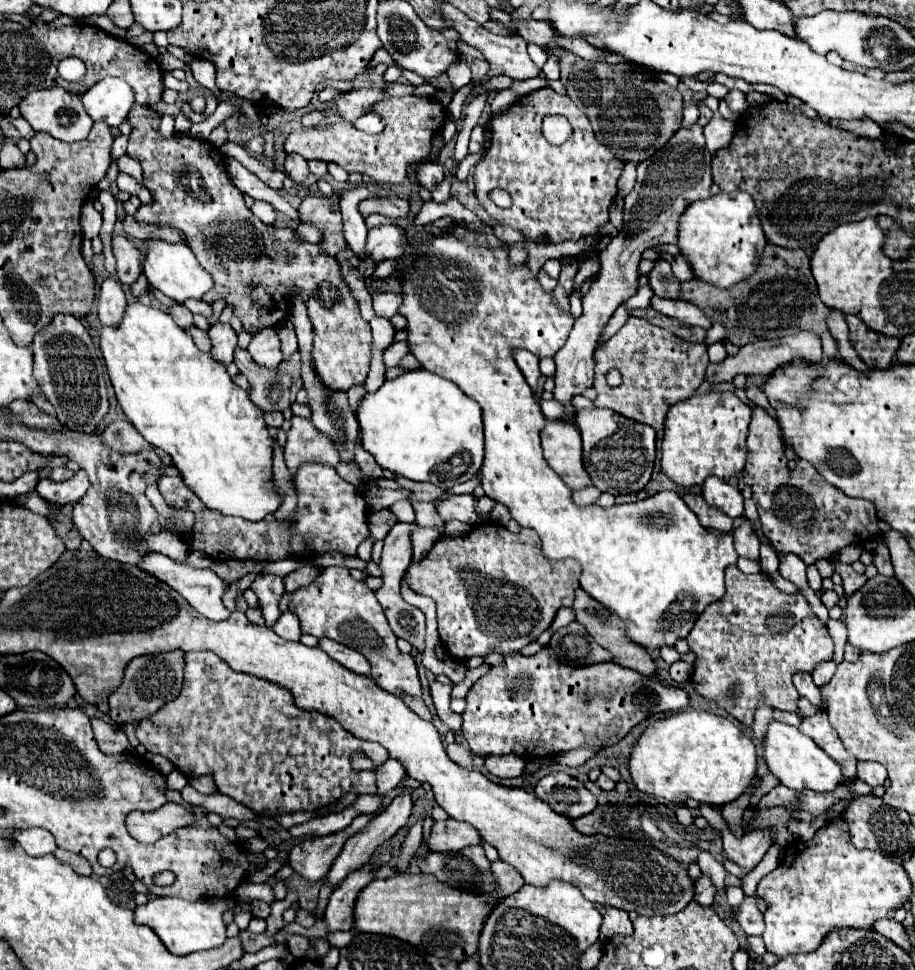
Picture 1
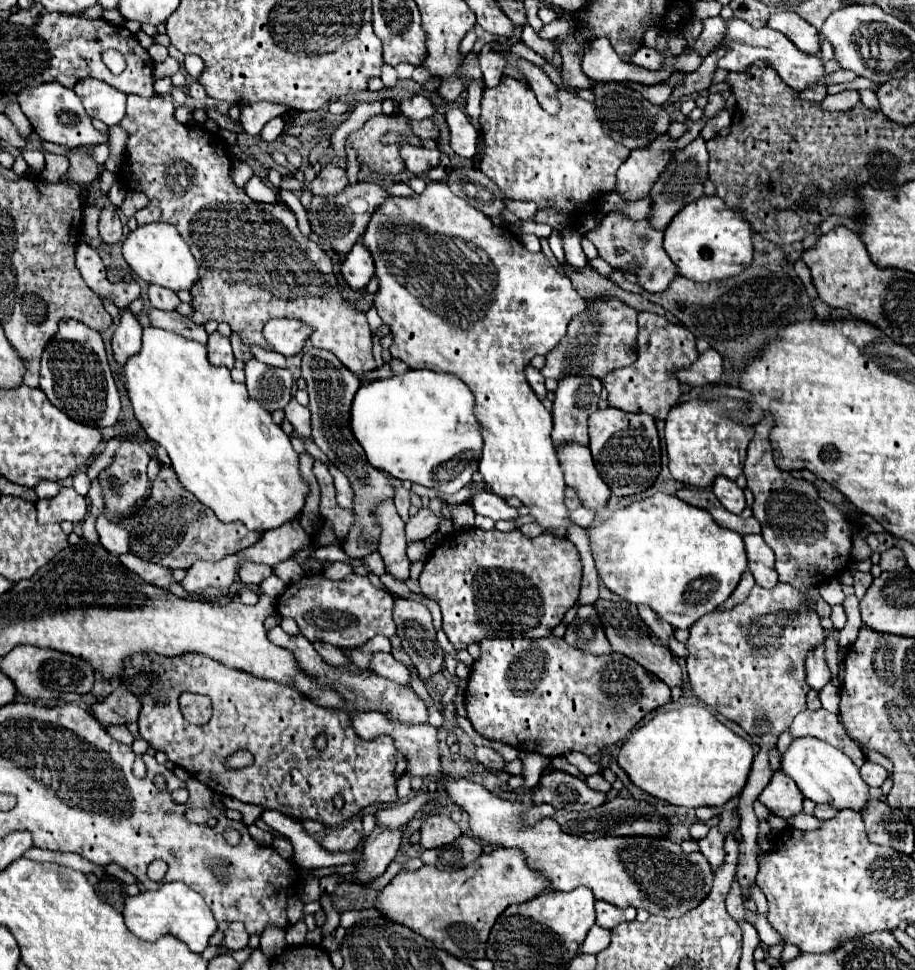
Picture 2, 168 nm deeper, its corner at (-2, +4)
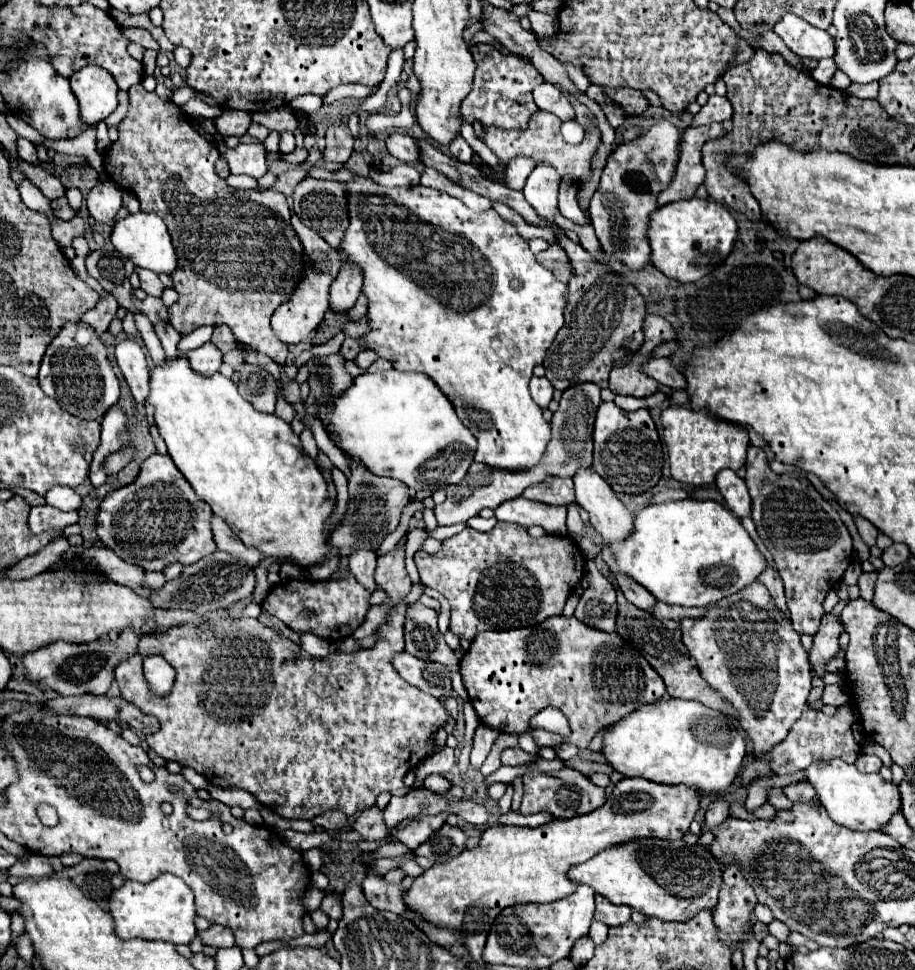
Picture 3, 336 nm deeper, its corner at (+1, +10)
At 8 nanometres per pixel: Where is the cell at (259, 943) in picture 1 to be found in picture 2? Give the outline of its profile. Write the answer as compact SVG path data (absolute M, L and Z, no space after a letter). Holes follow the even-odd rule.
M231 923L229 929L225 931L223 945L231 951L237 951L237 949L247 947L247 943L249 943L249 933L247 933L245 925L243 923Z

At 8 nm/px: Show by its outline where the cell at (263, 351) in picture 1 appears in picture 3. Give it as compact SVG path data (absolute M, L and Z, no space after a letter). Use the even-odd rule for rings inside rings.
M292 215L290 219L302 247L304 247L304 261L306 261L306 269L302 273L302 281L294 287L292 297L288 301L284 301L272 315L272 329L276 333L276 337L284 343L302 343L306 341L306 337L322 323L324 313L328 311L328 291L330 291L330 283L336 279L340 267L342 267L342 257L338 253L338 249L330 247L318 233L314 233L312 229L308 229L296 215Z

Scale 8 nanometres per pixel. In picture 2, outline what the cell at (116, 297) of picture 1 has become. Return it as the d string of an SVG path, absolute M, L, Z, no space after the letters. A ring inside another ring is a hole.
M131 311L119 313L119 323L117 323L117 329L113 333L111 343L113 343L115 361L121 363L121 365L123 365L123 359L127 359L127 355L133 355L135 351L139 351L141 325Z

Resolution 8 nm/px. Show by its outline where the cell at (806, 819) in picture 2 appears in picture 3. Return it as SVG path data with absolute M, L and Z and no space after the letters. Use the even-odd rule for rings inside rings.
M774 789L768 797L768 803L774 807L774 809L790 809L792 807L792 801L788 801L788 797L780 791L780 789Z

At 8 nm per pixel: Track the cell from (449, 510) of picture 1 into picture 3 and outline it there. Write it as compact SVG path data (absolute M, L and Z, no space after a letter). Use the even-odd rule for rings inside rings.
M516 497L512 501L506 501L494 511L494 517L498 521L516 523L522 527L540 525L546 529L548 535L566 535L566 507L562 505L546 505L546 503L534 503L524 497Z

